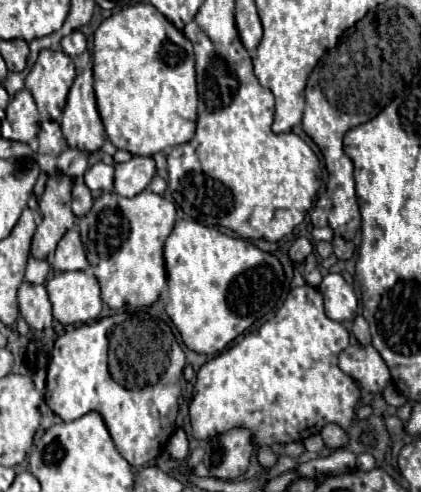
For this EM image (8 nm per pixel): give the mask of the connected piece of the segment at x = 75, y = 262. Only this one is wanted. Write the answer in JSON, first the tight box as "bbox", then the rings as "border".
{"bbox":[51,230,89,272],"border":[[[69,230],[61,242],[57,244],[55,256],[51,260],[53,270],[57,272],[67,272],[67,270],[87,270],[89,262],[85,258],[85,250],[79,238],[77,230]]]}

